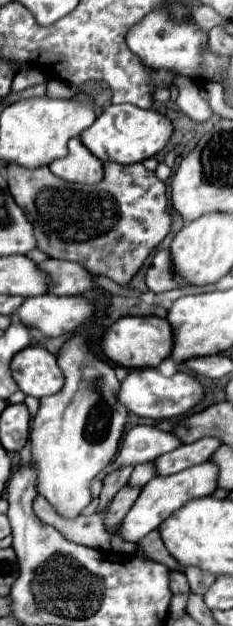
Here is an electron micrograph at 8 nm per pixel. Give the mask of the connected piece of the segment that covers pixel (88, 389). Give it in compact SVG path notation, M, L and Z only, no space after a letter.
M87 334L69 338L61 346L57 362L65 374L65 384L57 394L41 398L39 412L31 422L31 454L37 468L39 494L45 496L61 516L75 518L91 502L89 482L117 452L127 408L123 408L115 396L119 380L113 366L93 352Z

